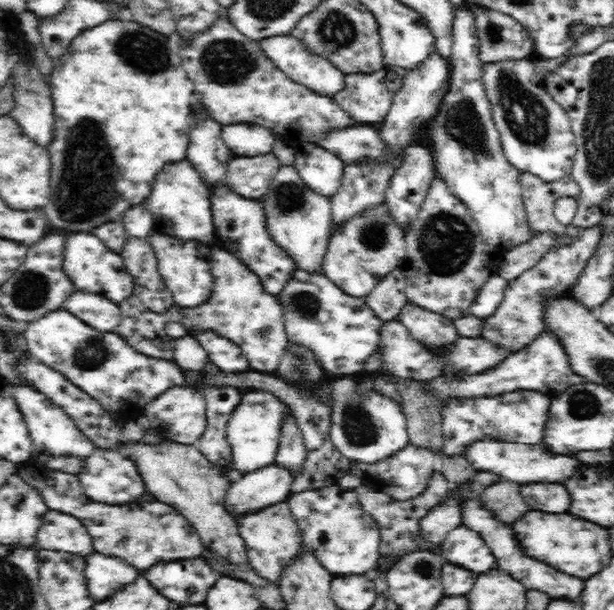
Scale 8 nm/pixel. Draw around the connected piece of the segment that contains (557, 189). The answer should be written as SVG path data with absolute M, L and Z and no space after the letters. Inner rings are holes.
M520 172L523 201L530 226L537 233L554 232L560 234L563 227L554 218L554 203L558 198L578 198L580 187L571 176L556 182L544 182L541 178Z

